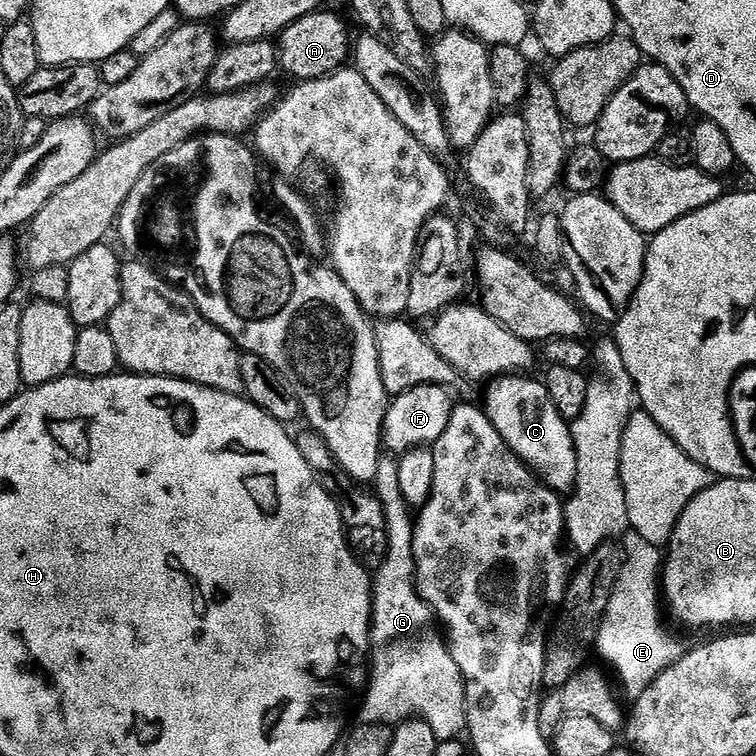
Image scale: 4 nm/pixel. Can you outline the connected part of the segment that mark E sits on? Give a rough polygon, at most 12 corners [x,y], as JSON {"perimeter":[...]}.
{"perimeter":[[637,532],[595,653],[636,701],[685,645],[664,628],[662,552]]}

